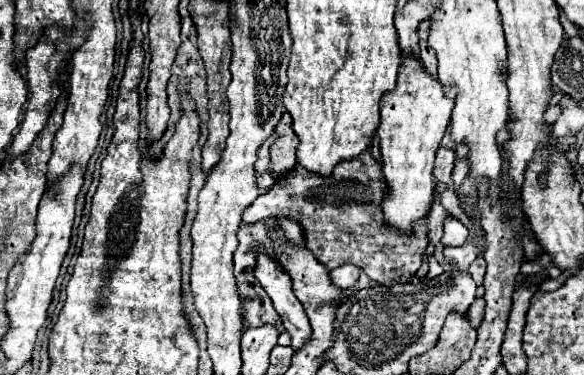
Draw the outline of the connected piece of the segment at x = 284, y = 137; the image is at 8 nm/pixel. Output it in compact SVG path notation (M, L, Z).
M284 112L282 120L278 122L276 132L278 132L278 138L270 146L270 172L274 180L278 180L284 172L296 166L294 146L298 146L298 136L292 130L292 118L288 116L288 112Z

